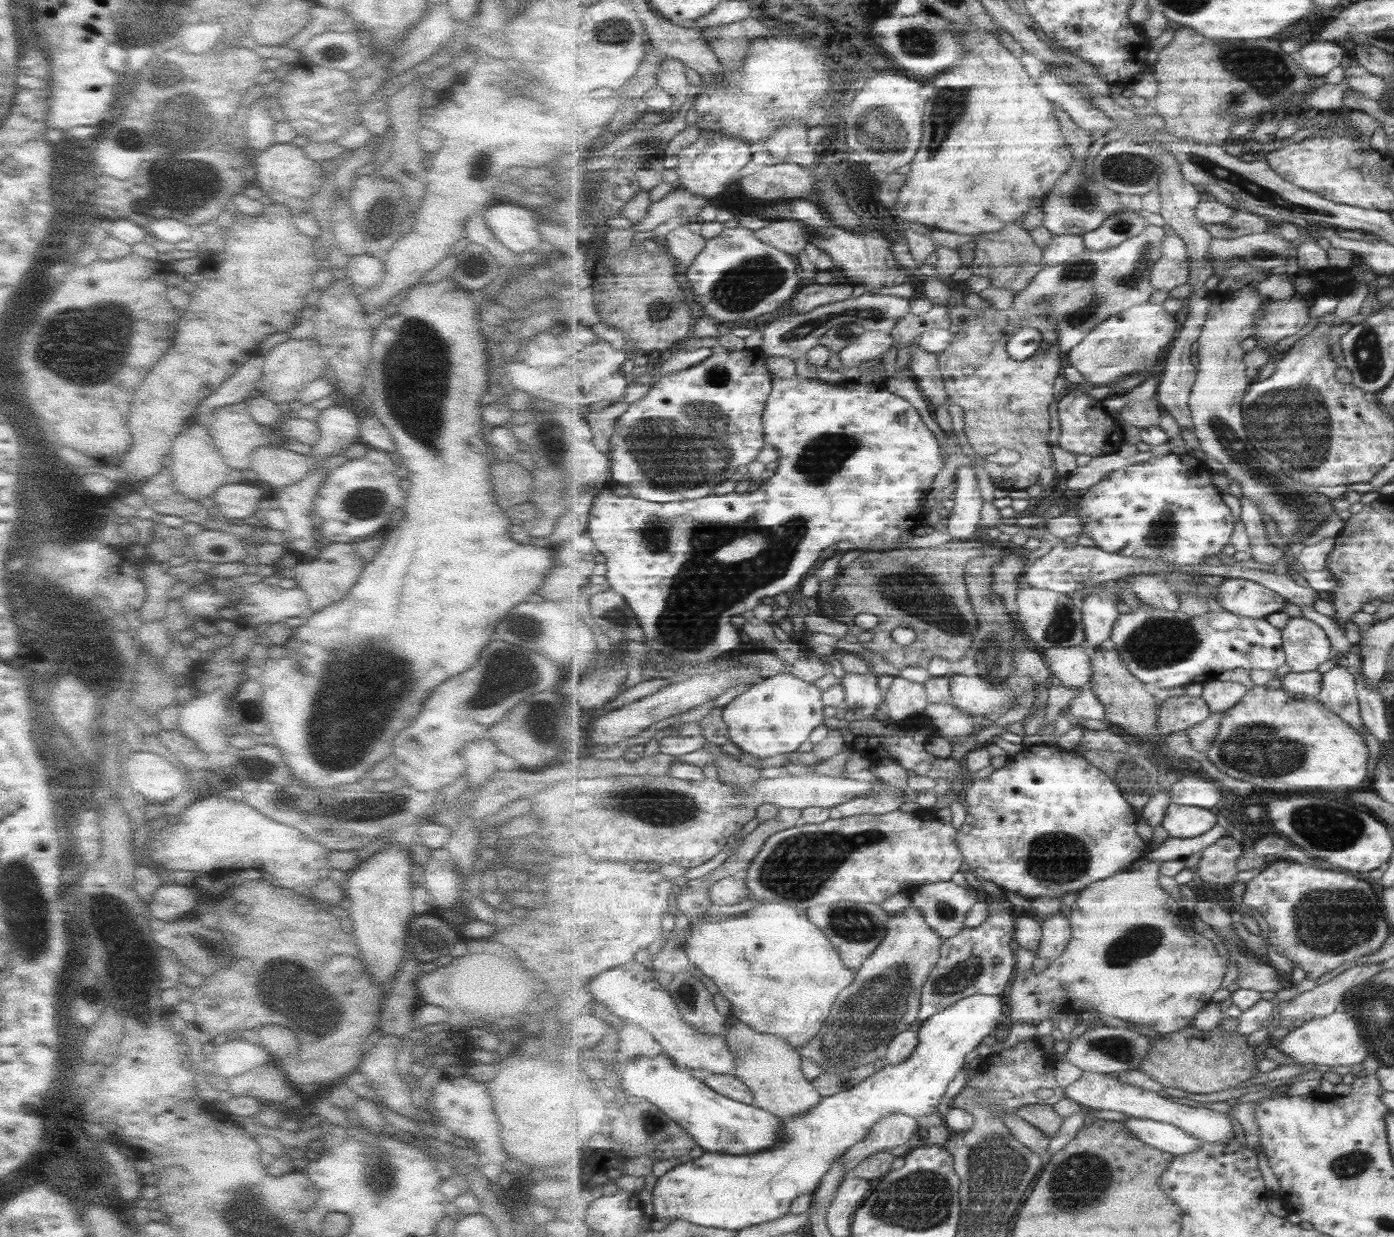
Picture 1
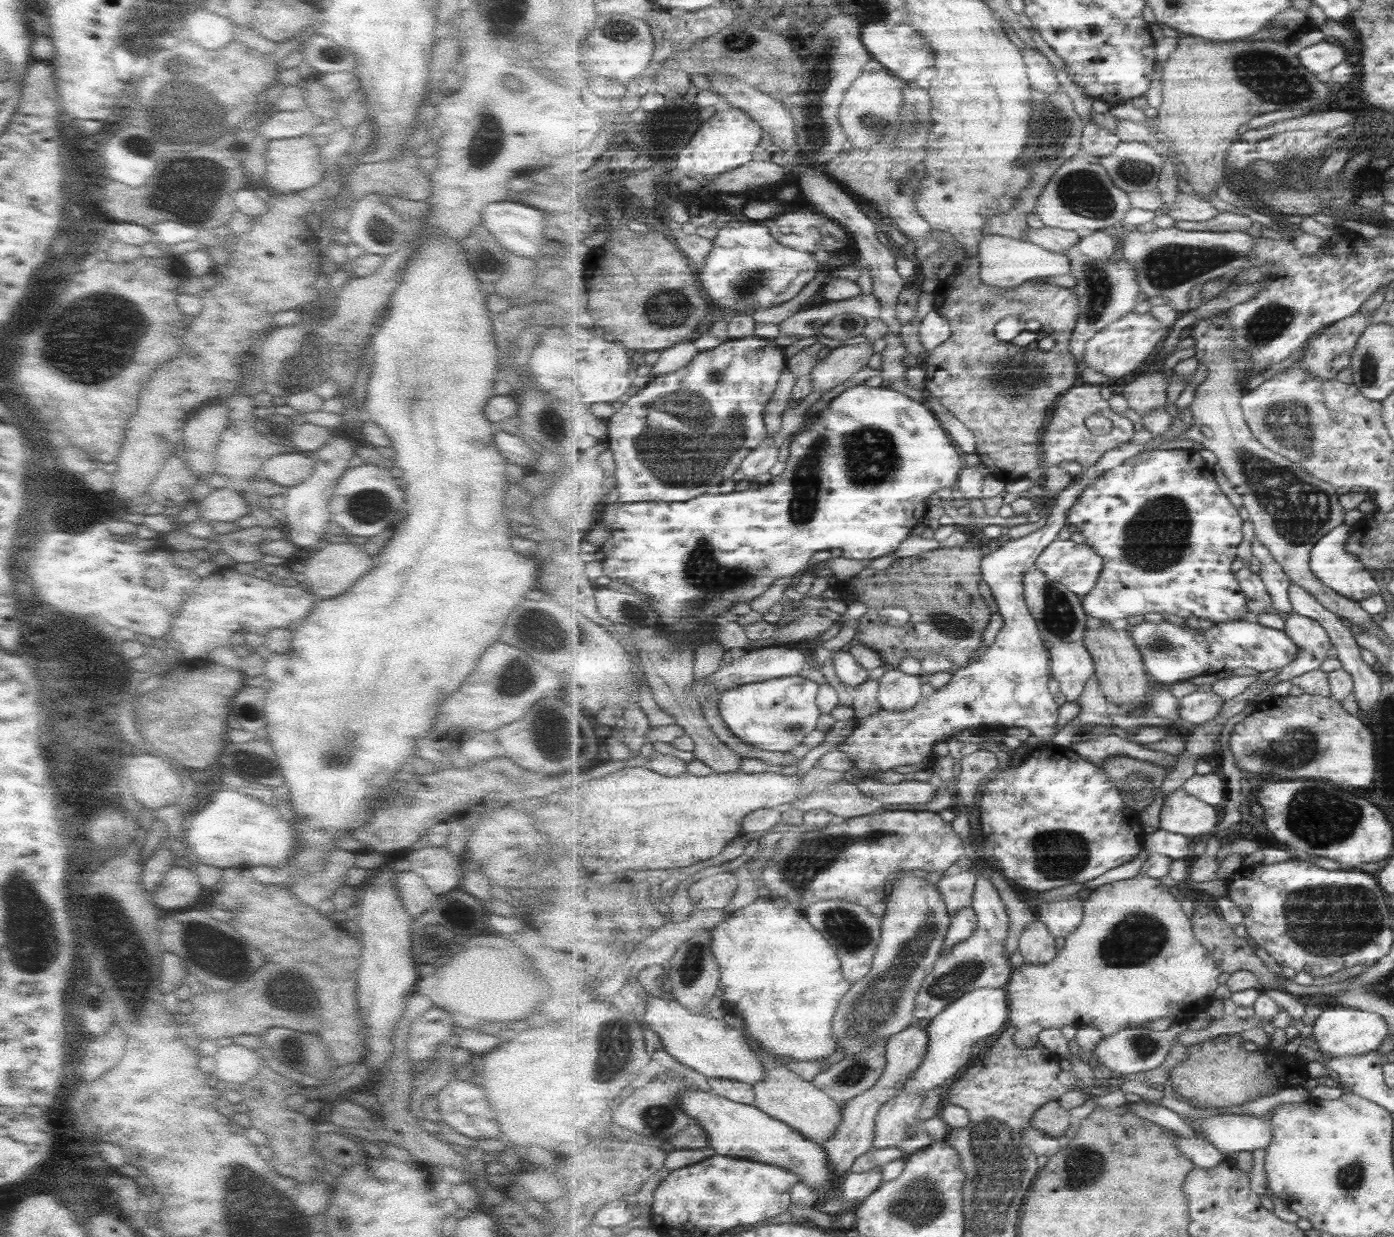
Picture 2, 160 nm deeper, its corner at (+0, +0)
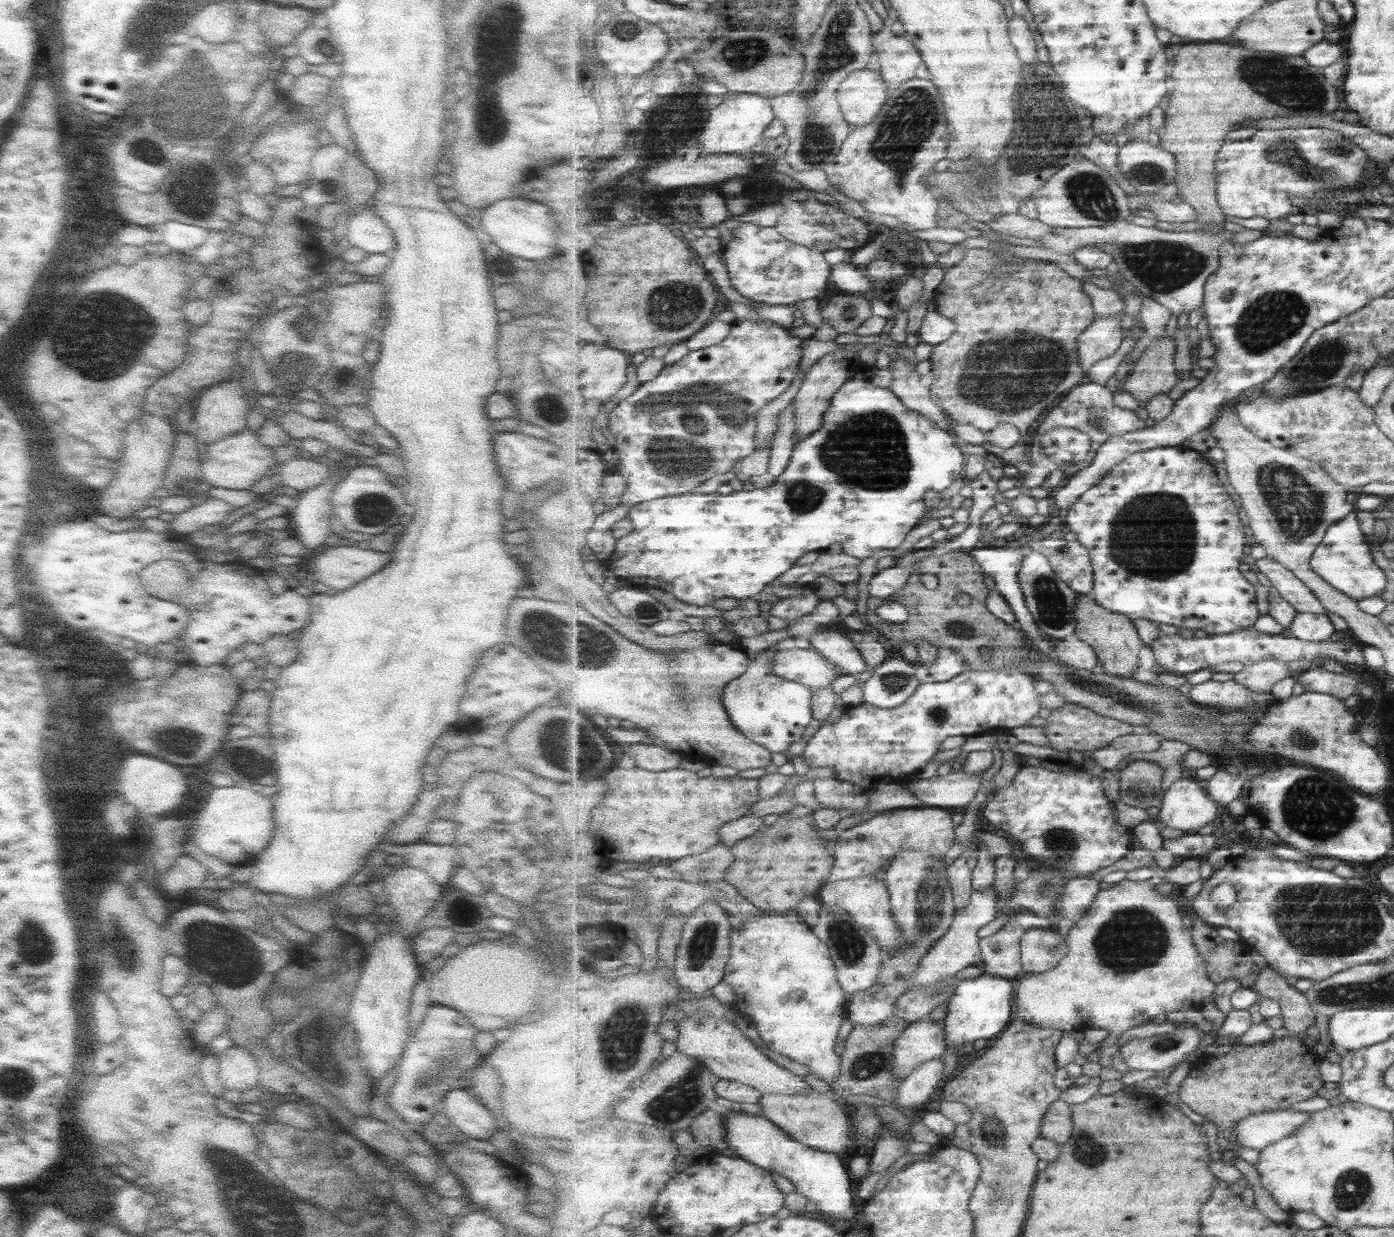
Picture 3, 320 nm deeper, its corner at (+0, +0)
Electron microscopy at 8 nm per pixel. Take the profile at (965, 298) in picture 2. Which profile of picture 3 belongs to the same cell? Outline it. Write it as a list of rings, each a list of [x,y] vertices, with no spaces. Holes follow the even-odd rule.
[[[982,248],[966,249],[965,258],[959,262],[957,266],[952,266],[946,272],[941,286],[935,290],[934,302],[937,312],[950,318],[953,322],[956,322],[958,327],[955,334],[953,334],[949,340],[938,344],[932,349],[929,359],[933,363],[931,373],[934,379],[929,387],[931,392],[939,399],[939,404],[955,423],[970,424],[971,426],[980,428],[983,432],[991,432],[995,430],[999,424],[1005,424],[1005,422],[1011,422],[1013,426],[1017,426],[1017,428],[1021,430],[1021,442],[1018,442],[1014,447],[1002,449],[1001,447],[991,444],[989,441],[983,444],[987,452],[999,457],[1006,465],[1010,465],[1015,461],[1029,460],[1029,458],[1025,458],[1025,456],[1027,456],[1027,452],[1029,452],[1027,448],[1029,448],[1029,444],[1031,444],[1031,440],[1033,440],[1033,438],[1029,438],[1031,426],[1045,414],[1045,410],[1054,409],[1056,407],[1055,402],[1060,402],[1066,393],[1082,384],[1081,380],[1085,378],[1087,370],[1081,365],[1078,340],[1083,332],[1095,322],[1097,316],[1093,301],[1089,294],[1084,291],[1084,282],[1072,277],[1066,269],[1062,269],[1058,264],[1028,258],[1020,271],[1015,271],[1006,277],[1000,277],[996,275],[996,268],[998,268],[1002,262],[1004,262],[1004,258],[995,251]]]

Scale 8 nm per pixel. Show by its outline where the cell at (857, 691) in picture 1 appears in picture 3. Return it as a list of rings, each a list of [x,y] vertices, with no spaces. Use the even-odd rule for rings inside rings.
[[[844,627],[839,630],[823,630],[815,633],[811,644],[811,648],[840,668],[842,674],[856,677],[857,674],[869,669],[862,652],[856,647],[849,631]]]

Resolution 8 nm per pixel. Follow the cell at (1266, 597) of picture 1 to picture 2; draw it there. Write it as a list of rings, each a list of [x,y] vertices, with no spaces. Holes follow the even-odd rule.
[[[1246,564],[1234,574],[1235,578],[1237,578],[1237,585],[1241,586],[1241,591],[1246,594],[1247,605],[1250,606],[1250,614],[1245,620],[1256,621],[1257,616],[1263,610],[1273,610],[1270,592],[1257,574],[1251,573]]]

